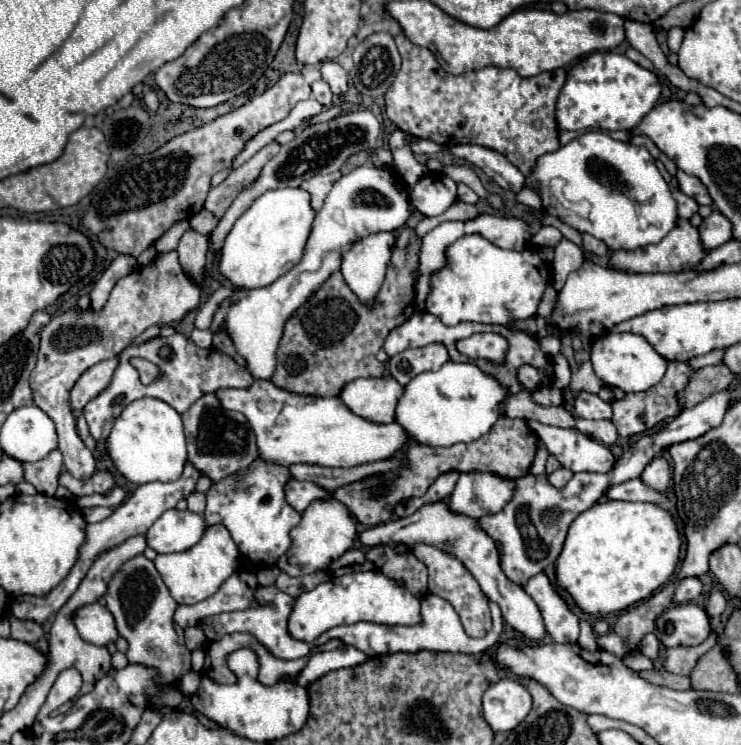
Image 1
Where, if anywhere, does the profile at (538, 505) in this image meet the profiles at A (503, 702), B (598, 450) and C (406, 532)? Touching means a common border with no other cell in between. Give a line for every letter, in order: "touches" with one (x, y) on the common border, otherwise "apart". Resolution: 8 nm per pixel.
A: apart
B: touches (592, 472)
C: touches (498, 554)

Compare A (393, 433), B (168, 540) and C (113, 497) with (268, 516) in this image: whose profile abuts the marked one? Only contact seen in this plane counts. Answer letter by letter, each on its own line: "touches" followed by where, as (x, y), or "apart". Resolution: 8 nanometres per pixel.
A: touches (273, 463)
B: touches (204, 520)
C: apart

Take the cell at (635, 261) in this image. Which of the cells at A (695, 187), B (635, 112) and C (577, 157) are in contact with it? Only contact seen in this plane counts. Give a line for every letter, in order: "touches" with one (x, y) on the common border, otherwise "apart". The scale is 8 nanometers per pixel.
A: apart
B: apart
C: touches (650, 243)

